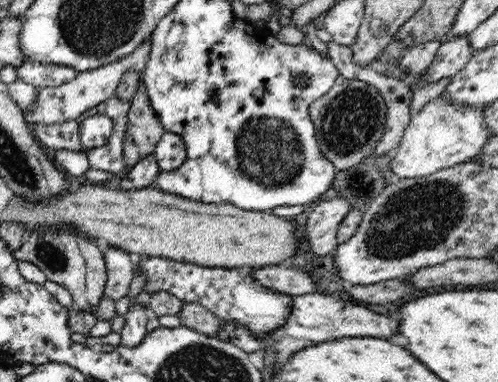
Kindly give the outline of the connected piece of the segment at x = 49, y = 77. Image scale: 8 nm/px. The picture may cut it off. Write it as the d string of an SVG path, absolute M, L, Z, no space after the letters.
M25 59L21 67L16 70L18 78L34 87L58 87L72 81L77 71L73 67L57 66Z

